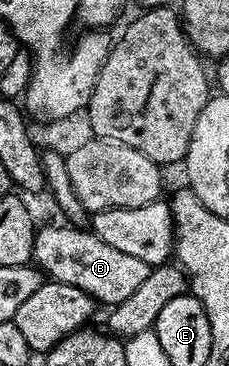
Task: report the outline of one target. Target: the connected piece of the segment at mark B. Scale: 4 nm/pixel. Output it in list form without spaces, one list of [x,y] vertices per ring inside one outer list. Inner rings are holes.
[[[41,225],[34,240],[32,257],[35,265],[51,281],[74,284],[74,288],[82,288],[82,292],[95,298],[97,303],[104,305],[105,302],[105,307],[111,308],[122,300],[127,300],[144,283],[146,276],[150,276],[152,267],[146,264],[146,260],[137,260],[135,256],[98,240],[91,229],[61,225]]]

